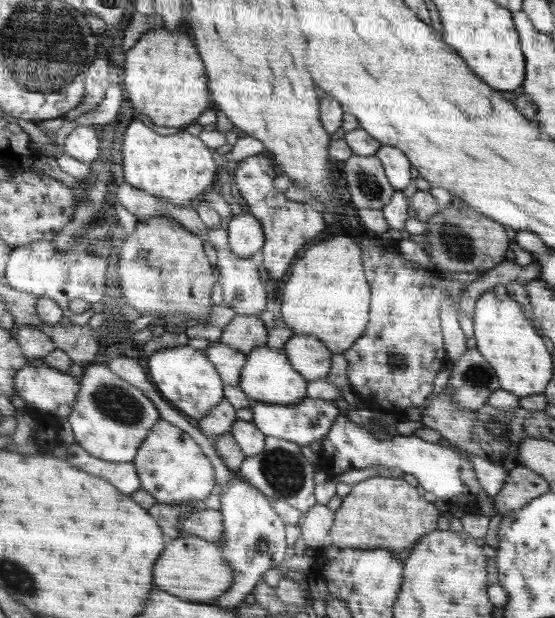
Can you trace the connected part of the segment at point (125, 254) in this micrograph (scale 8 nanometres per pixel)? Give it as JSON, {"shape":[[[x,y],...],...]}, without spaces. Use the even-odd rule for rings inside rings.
{"shape":[[[159,215],[138,221],[135,232],[127,235],[123,240],[123,246],[117,250],[119,258],[114,260],[113,268],[120,276],[120,287],[126,304],[132,306],[141,315],[149,316],[151,314],[154,317],[170,317],[175,313],[184,313],[189,314],[194,322],[210,325],[209,320],[199,320],[215,310],[213,291],[218,285],[215,282],[216,266],[207,257],[205,240],[200,234],[187,229],[173,216]]]}

